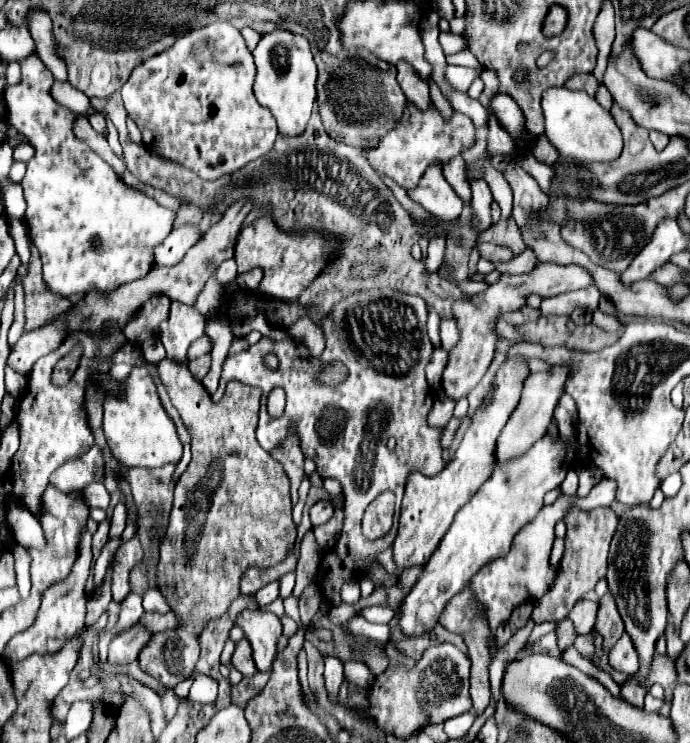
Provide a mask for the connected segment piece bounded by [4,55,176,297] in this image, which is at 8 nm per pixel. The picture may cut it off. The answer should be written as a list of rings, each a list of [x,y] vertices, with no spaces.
[[[36,55],[20,61],[20,67],[22,81],[14,87],[8,87],[4,97],[8,107],[8,123],[18,133],[26,135],[30,139],[30,145],[36,149],[36,155],[28,163],[26,175],[20,185],[28,203],[24,221],[30,229],[30,241],[40,253],[44,283],[48,291],[66,297],[88,291],[110,291],[124,283],[142,279],[152,267],[152,249],[162,243],[172,231],[176,213],[160,207],[148,195],[124,185],[122,179],[112,171],[112,167],[104,159],[94,155],[90,147],[72,133],[76,115],[60,107],[52,99],[50,87],[54,83],[54,77]]]

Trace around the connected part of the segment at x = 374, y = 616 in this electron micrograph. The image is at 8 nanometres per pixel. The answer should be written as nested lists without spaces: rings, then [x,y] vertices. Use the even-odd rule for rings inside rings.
[[[374,605],[374,607],[362,609],[360,615],[372,623],[390,623],[394,619],[396,611],[390,605]]]

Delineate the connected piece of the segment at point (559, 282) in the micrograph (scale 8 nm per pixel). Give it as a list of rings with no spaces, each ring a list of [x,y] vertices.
[[[536,263],[536,267],[530,273],[524,273],[524,275],[502,273],[500,279],[494,285],[490,285],[486,291],[474,297],[468,297],[466,301],[454,301],[452,315],[460,331],[460,339],[448,351],[448,363],[442,373],[442,389],[446,397],[452,401],[460,401],[462,397],[468,397],[468,393],[480,383],[480,379],[488,371],[494,359],[496,341],[498,341],[498,333],[494,329],[498,315],[522,309],[530,295],[556,297],[560,293],[584,289],[590,285],[592,285],[592,279],[588,279],[588,273],[582,271],[582,267],[560,267],[554,263]]]

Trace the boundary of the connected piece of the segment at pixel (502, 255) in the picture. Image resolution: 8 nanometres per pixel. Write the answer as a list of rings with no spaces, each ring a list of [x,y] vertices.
[[[478,243],[476,247],[480,251],[480,257],[484,257],[484,259],[488,259],[492,263],[506,262],[514,258],[510,249],[500,247],[500,245],[494,245],[494,243]]]

